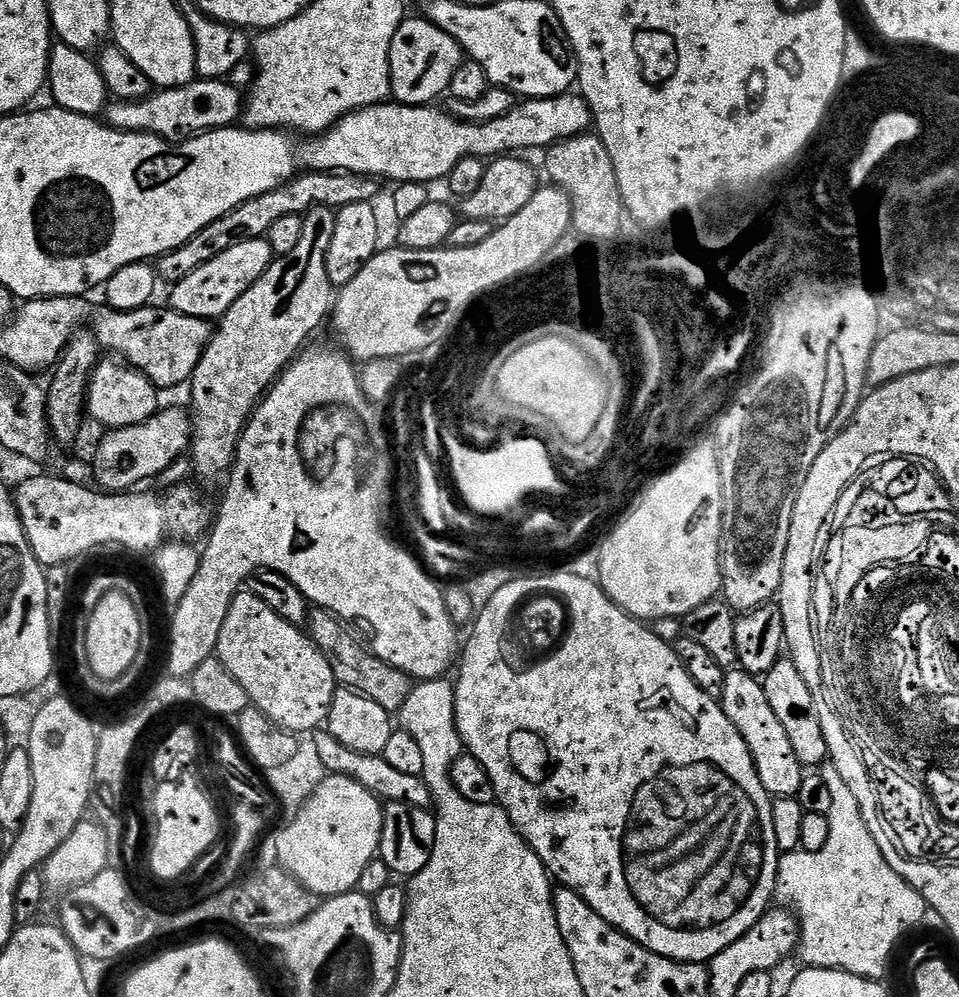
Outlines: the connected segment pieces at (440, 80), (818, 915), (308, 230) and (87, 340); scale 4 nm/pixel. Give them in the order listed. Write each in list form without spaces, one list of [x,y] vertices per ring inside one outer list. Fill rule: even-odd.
[[[406,18],[398,26],[394,34],[394,42],[390,42],[390,82],[392,83],[391,99],[399,105],[428,106],[441,95],[447,93],[450,78],[454,78],[454,70],[462,62],[462,53],[458,42],[450,38],[438,26],[430,21],[417,18]]]
[[[831,762],[825,763],[820,770],[820,775],[826,786],[830,789],[830,810],[828,811],[828,825],[830,826],[830,838],[826,842],[826,846],[822,846],[822,850],[807,853],[808,860],[792,860],[796,858],[781,859],[778,866],[778,874],[776,875],[776,891],[775,899],[779,901],[783,907],[796,913],[800,922],[800,947],[798,956],[801,956],[803,962],[810,968],[833,968],[839,972],[849,972],[855,976],[864,976],[868,980],[879,981],[880,975],[888,968],[888,959],[892,956],[892,951],[896,948],[896,943],[907,934],[911,928],[916,928],[924,920],[924,915],[929,915],[930,909],[915,888],[908,885],[903,878],[895,872],[894,866],[888,861],[885,849],[880,846],[877,837],[866,826],[866,818],[862,818],[862,810],[858,810],[858,801],[855,800],[854,794],[846,787],[846,782],[839,777],[839,773]]]
[[[331,208],[309,209],[304,216],[302,242],[298,242],[292,253],[274,259],[264,276],[258,278],[218,320],[218,327],[213,331],[212,340],[190,381],[191,411],[194,413],[190,461],[196,476],[216,480],[231,469],[240,435],[252,419],[252,413],[276,383],[280,373],[297,359],[298,353],[309,343],[307,340],[319,330],[320,323],[329,319],[334,307],[334,289],[326,274],[326,250],[330,250],[330,241],[334,239],[335,221],[336,212]]]
[[[91,330],[77,331],[68,342],[54,371],[52,381],[47,381],[48,414],[46,423],[51,439],[57,445],[72,444],[80,436],[80,427],[86,421],[86,405],[88,403],[88,383],[92,381],[92,371],[102,359],[102,349]]]

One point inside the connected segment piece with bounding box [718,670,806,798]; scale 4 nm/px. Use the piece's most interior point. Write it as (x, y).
(743, 699)

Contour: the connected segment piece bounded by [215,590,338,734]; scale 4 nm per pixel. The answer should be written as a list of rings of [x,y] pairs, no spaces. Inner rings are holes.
[[[241,590],[233,598],[215,655],[246,690],[249,701],[287,732],[312,734],[327,721],[338,687],[330,662],[299,627],[278,618],[252,592]]]

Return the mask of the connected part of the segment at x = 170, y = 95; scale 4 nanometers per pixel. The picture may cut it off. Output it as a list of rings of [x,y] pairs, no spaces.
[[[196,78],[180,88],[153,91],[145,100],[112,102],[107,105],[106,120],[120,132],[149,132],[151,136],[160,136],[173,142],[199,136],[201,132],[213,132],[216,128],[231,128],[241,119],[246,100],[228,82],[224,78]]]

